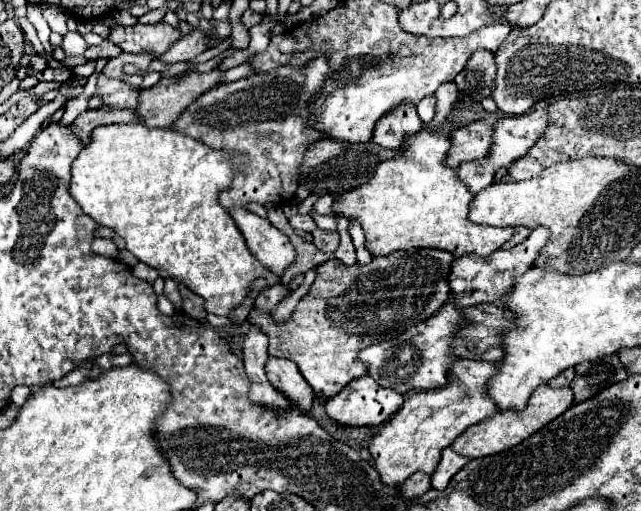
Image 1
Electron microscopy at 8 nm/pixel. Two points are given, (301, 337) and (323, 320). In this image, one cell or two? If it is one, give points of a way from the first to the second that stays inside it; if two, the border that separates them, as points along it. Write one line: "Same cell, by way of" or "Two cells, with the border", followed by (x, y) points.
Same cell, by way of (307, 335)

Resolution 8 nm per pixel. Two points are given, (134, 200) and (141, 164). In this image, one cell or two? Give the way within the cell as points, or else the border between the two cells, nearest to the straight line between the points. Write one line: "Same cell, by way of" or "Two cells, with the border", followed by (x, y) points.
Same cell, by way of (142, 182)

